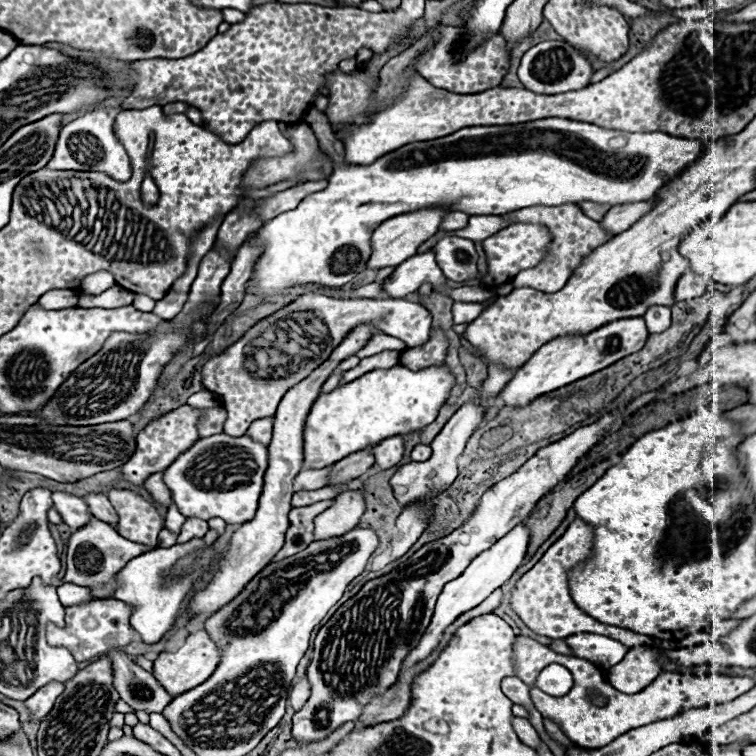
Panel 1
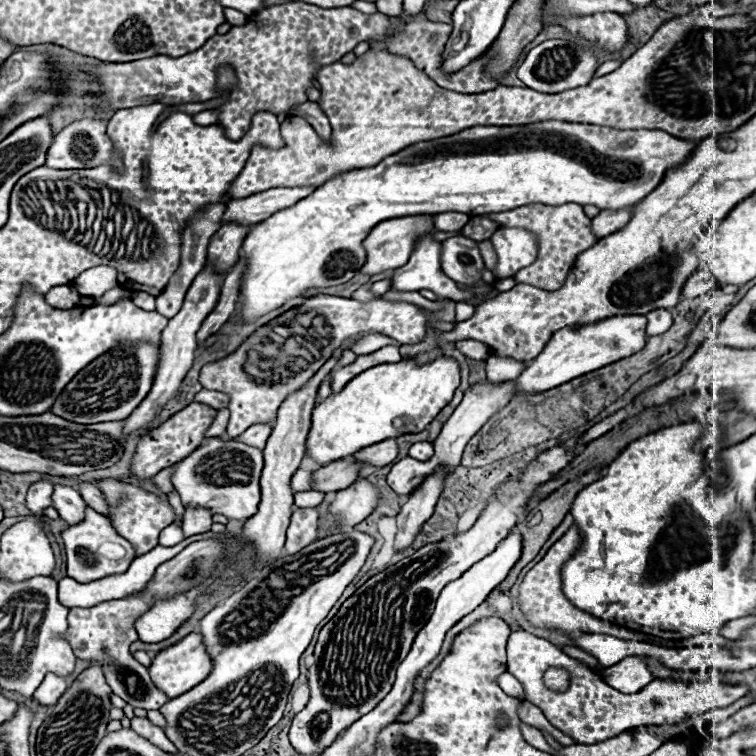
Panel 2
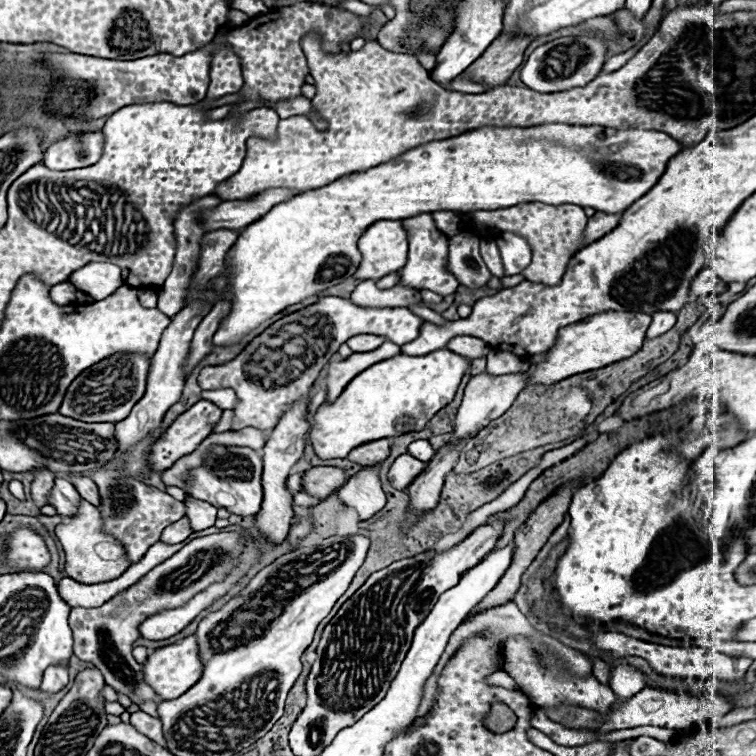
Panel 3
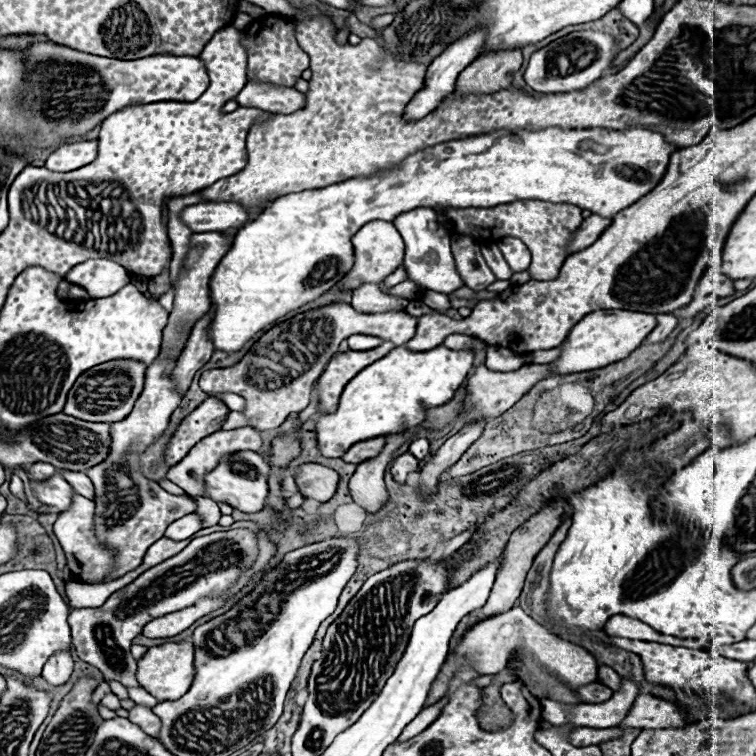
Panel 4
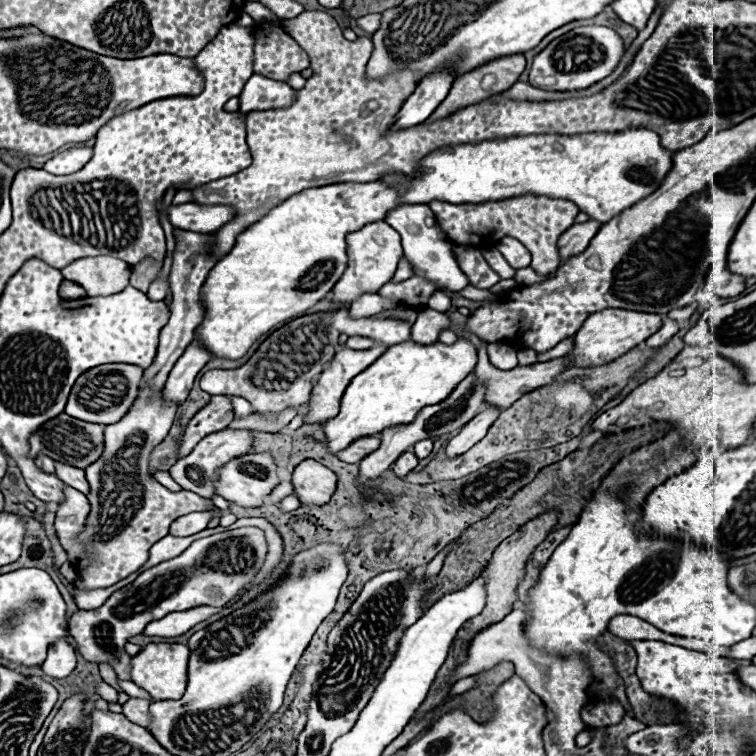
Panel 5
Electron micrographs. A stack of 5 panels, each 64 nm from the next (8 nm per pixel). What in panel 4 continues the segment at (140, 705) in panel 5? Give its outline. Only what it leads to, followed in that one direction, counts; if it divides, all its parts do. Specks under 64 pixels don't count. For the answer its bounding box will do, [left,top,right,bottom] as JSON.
[128,706,160,738]

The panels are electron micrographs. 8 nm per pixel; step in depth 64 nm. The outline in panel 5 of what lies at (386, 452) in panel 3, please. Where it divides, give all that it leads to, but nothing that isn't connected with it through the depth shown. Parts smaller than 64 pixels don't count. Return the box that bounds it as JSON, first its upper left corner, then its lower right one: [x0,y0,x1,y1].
[338,436,380,464]

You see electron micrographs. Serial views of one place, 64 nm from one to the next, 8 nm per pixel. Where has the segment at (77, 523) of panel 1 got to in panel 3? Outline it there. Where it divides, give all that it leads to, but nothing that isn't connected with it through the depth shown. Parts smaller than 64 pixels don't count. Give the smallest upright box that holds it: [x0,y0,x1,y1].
[48,478,82,518]

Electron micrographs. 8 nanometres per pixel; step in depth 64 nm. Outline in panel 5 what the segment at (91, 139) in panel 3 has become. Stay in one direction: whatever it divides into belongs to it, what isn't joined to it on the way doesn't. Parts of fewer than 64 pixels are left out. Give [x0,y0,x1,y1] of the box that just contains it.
[44,146,92,176]

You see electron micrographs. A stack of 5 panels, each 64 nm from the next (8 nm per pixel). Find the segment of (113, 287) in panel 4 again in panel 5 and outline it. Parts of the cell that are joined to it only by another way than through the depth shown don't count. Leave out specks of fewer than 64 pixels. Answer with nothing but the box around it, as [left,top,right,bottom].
[62,256,131,296]

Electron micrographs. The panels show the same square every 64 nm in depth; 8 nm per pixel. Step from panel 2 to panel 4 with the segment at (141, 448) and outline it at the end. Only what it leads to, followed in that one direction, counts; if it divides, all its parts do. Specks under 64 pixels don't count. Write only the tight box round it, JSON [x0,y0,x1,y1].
[164,398,230,466]

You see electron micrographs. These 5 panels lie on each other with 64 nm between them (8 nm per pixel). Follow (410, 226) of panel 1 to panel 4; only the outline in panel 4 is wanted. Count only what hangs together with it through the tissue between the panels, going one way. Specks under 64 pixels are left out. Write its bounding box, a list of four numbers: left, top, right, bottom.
[340,220,404,290]

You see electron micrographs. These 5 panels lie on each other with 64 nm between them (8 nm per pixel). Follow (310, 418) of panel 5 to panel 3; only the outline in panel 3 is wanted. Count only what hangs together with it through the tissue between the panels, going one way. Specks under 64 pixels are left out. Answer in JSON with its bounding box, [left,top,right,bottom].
[326,342,400,402]

